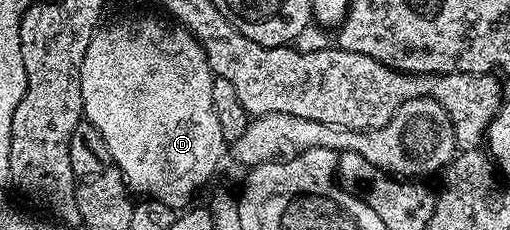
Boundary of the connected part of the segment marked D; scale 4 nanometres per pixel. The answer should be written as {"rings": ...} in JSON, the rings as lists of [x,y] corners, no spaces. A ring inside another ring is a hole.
{"rings":[[[127,17],[124,21],[115,21],[112,25],[104,24],[96,29],[95,34],[89,39],[89,47],[85,51],[85,59],[81,63],[81,99],[83,100],[84,118],[89,123],[93,123],[93,127],[101,133],[101,139],[105,139],[105,147],[109,151],[114,168],[116,165],[120,175],[123,176],[122,184],[140,198],[160,201],[168,205],[170,209],[183,211],[194,202],[191,200],[202,191],[203,184],[218,171],[219,160],[222,159],[223,153],[225,157],[229,145],[223,139],[221,123],[217,123],[217,115],[213,111],[215,77],[207,62],[205,51],[199,46],[197,38],[188,33],[182,25],[163,21],[158,21],[155,17]]]}

